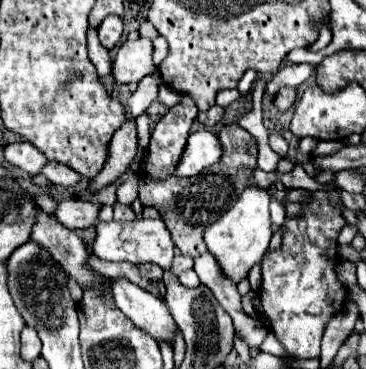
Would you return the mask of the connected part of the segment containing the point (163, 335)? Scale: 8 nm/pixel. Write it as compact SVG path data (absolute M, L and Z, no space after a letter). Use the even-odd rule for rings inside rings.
M128 278L112 280L112 294L116 306L144 332L148 332L154 340L172 342L174 336L174 320L168 312L168 306L162 298L142 290Z

